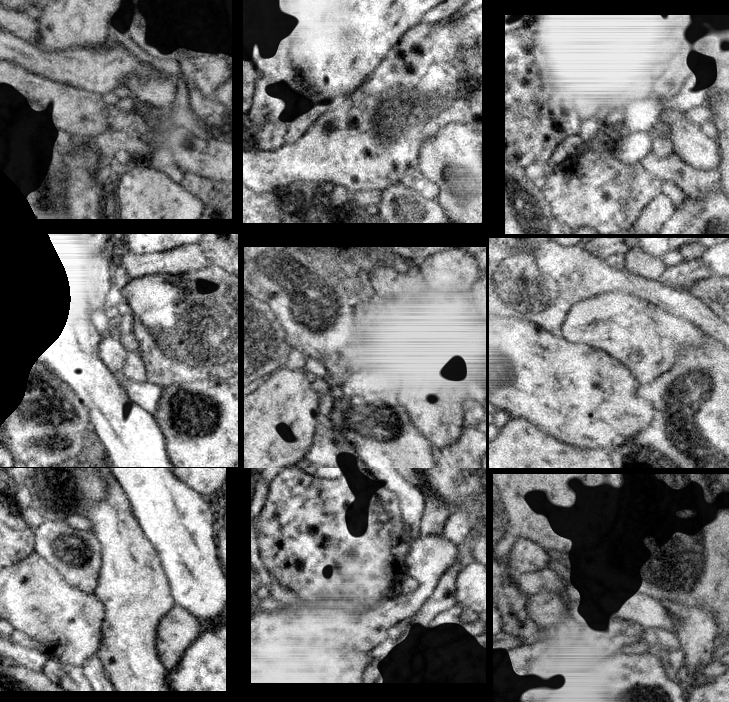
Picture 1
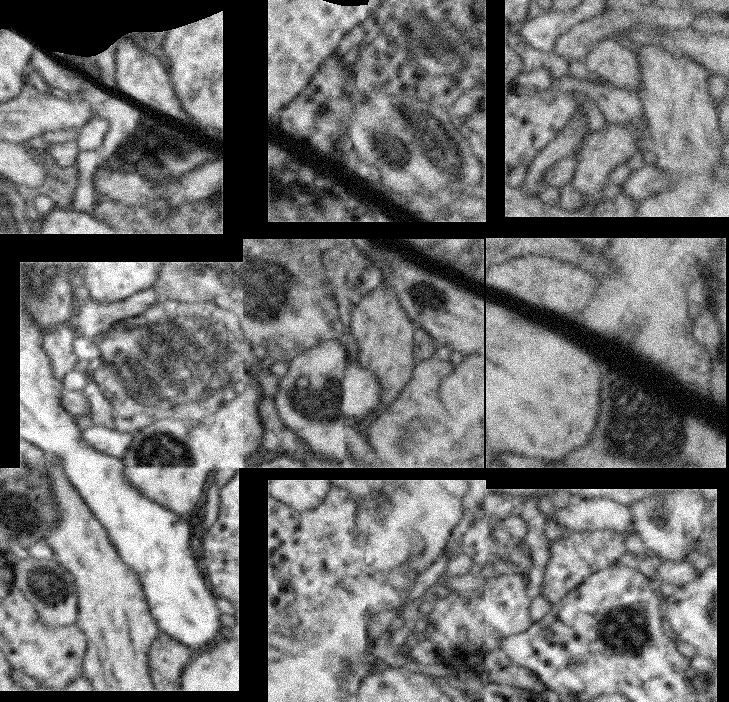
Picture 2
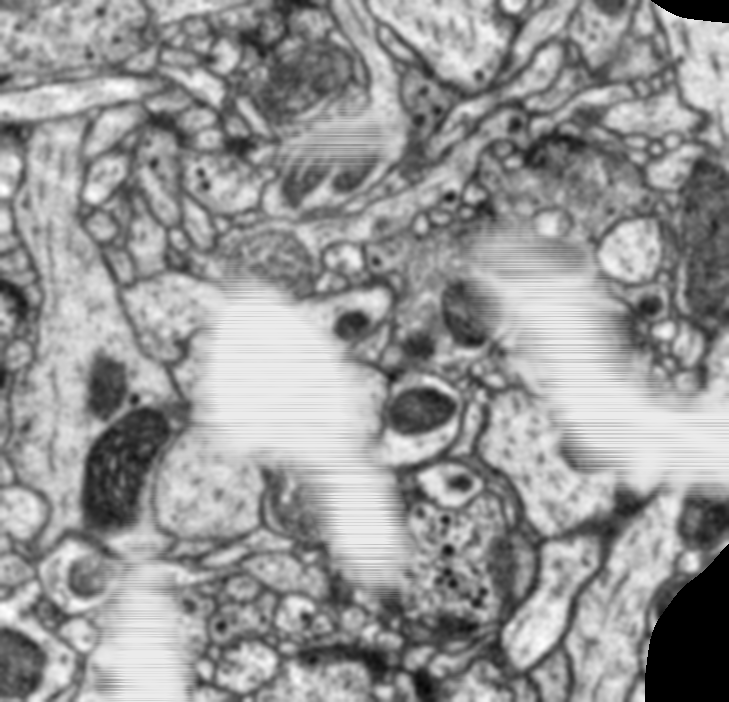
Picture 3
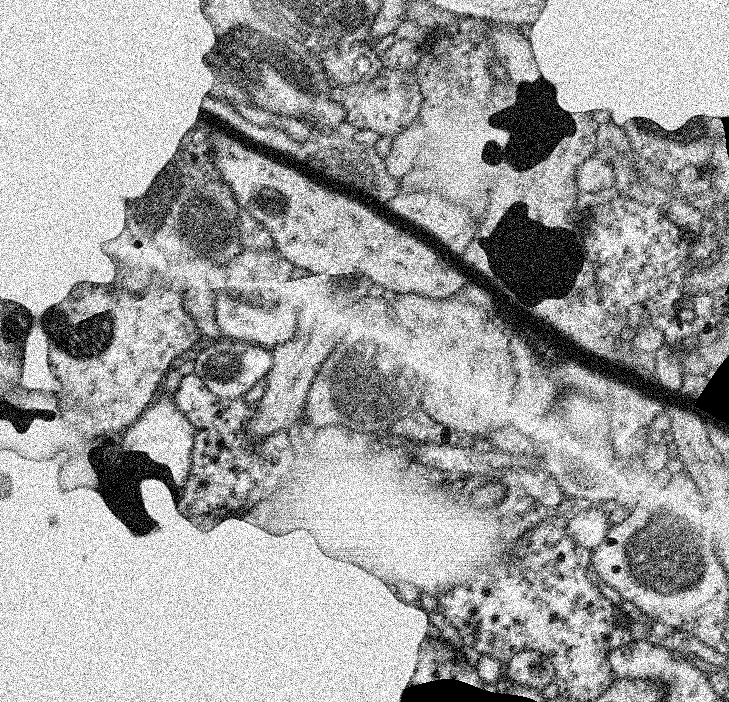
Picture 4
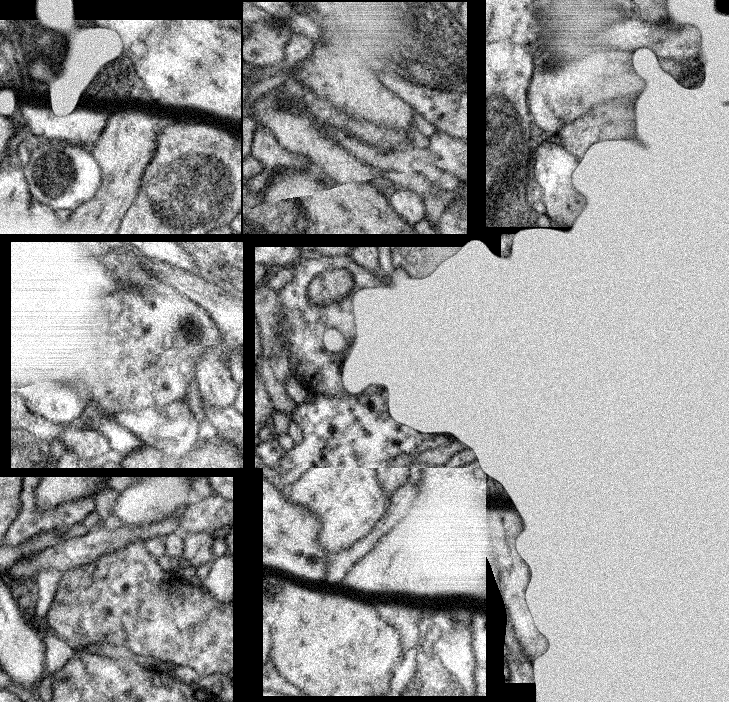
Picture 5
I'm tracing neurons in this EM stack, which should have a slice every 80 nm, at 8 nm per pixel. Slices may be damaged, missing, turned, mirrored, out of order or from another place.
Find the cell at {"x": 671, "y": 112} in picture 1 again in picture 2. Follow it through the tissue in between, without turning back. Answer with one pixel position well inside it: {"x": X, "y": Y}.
{"x": 607, "y": 59}

